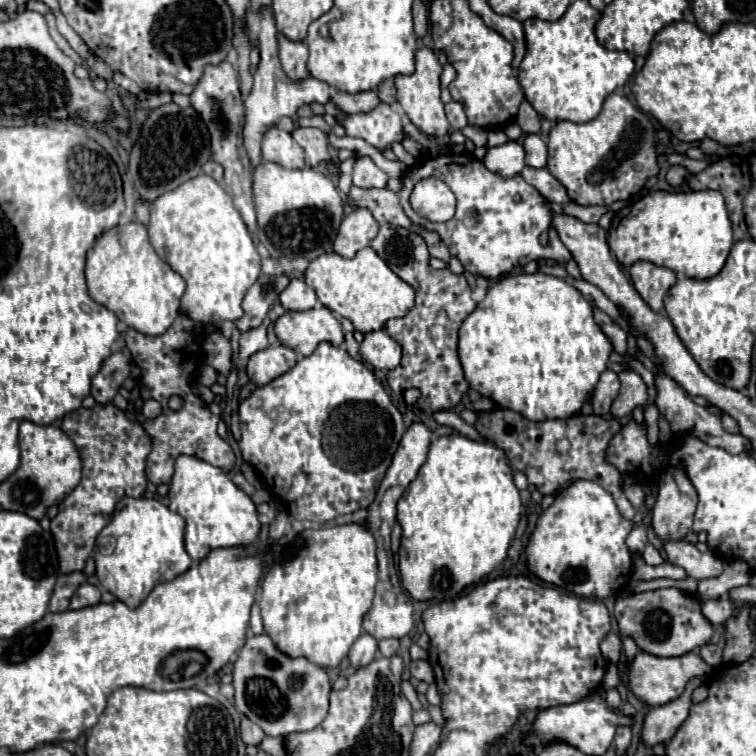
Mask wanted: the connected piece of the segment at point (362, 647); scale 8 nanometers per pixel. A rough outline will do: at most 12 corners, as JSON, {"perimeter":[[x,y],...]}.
{"perimeter":[[362,634],[350,648],[352,668],[368,666],[378,654],[378,642]]}

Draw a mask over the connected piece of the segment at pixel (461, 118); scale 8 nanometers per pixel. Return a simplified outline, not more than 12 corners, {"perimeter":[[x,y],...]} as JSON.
{"perimeter":[[458,102],[446,104],[452,130],[468,124],[464,108]]}

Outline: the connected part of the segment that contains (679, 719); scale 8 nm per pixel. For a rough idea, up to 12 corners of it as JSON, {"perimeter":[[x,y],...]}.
{"perimeter":[[694,677],[680,700],[648,710],[642,726],[646,746],[668,742],[688,718]]}

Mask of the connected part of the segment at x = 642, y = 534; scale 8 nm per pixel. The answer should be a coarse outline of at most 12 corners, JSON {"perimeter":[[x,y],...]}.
{"perimeter":[[650,516],[628,534],[626,544],[632,554],[646,546],[646,530]]}

